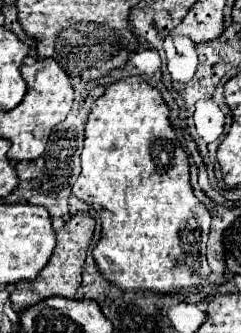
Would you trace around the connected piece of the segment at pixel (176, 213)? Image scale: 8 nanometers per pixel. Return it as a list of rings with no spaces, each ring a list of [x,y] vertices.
[[[129,77],[115,81],[105,89],[85,125],[81,175],[73,185],[73,195],[87,203],[101,219],[101,239],[93,249],[93,259],[101,275],[123,291],[179,293],[197,287],[197,283],[203,283],[211,273],[205,257],[211,215],[189,185],[187,153],[173,139],[177,135],[171,129],[167,115],[169,109],[163,103],[161,93],[141,81],[141,77]]]

